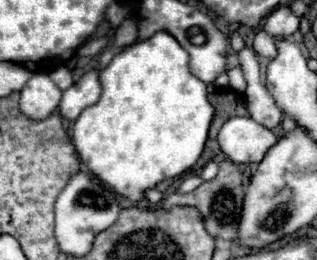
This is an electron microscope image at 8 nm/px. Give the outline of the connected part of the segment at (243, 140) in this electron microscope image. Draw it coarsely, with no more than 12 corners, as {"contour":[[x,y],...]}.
{"contour":[[246,116],[226,120],[220,150],[236,164],[260,162],[276,140]]}

